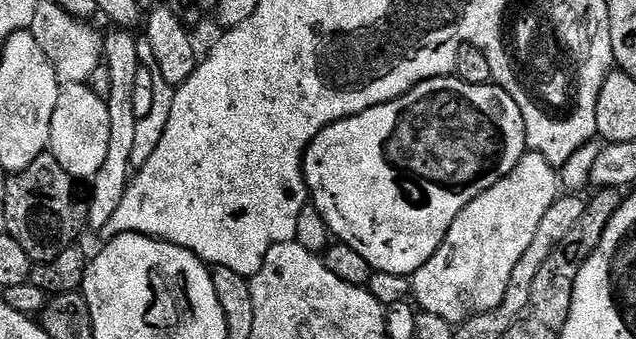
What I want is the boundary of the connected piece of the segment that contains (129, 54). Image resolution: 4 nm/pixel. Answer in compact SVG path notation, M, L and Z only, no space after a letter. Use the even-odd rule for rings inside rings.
M115 27L103 38L103 51L105 64L109 71L109 83L113 83L113 91L105 98L108 109L110 128L109 151L106 152L105 163L97 171L90 182L91 197L87 201L87 225L95 228L95 231L102 231L105 223L113 219L117 207L121 207L121 199L125 199L125 191L133 176L131 158L133 143L136 142L136 128L139 118L133 111L133 79L141 68L139 61L139 45L135 42L134 32L123 27Z

